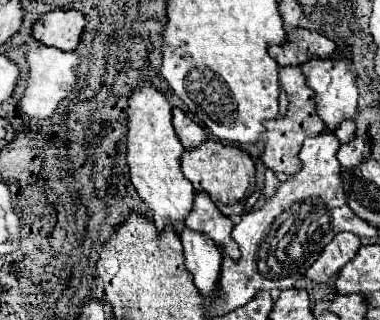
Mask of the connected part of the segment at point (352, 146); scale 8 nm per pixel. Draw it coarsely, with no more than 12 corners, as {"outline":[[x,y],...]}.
{"outline":[[356,136],[340,146],[338,160],[344,172],[362,164],[364,140]]}

